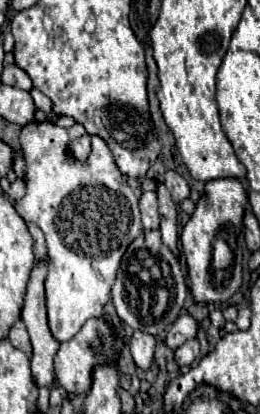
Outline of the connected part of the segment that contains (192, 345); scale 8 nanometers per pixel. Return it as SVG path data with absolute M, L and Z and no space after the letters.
M197 339L185 341L185 343L175 351L175 361L179 363L179 367L189 367L197 357L199 357L199 341L197 341Z

